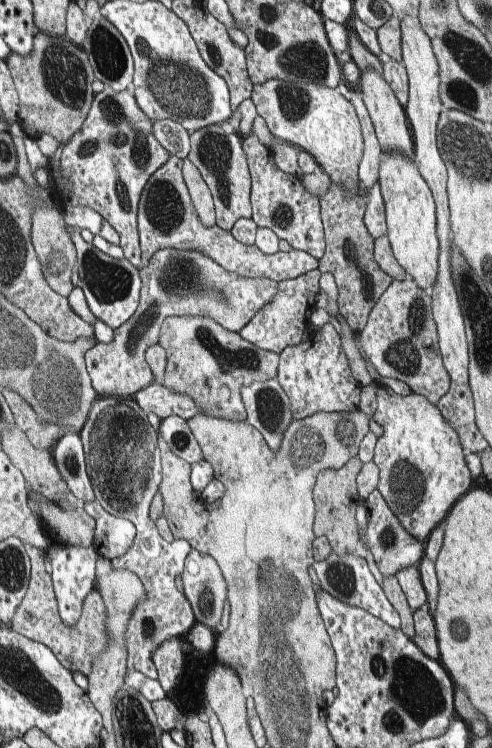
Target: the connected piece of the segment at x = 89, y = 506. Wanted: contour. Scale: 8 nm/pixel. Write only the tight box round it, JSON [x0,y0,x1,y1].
[82,500,137,560]

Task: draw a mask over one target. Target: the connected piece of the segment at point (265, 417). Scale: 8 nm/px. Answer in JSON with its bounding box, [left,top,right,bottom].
[241,379,293,452]

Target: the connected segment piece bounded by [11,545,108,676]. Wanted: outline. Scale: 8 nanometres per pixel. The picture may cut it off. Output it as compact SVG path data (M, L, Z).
M32 545L27 546L27 549L31 560L30 586L28 586L28 592L26 592L22 604L18 606L17 613L14 614L11 629L26 636L26 638L48 646L70 671L80 672L80 674L88 676L92 672L92 660L102 653L108 644L104 600L96 589L92 589L84 601L82 616L80 616L78 624L66 626L59 615L53 580L46 571L43 552Z

